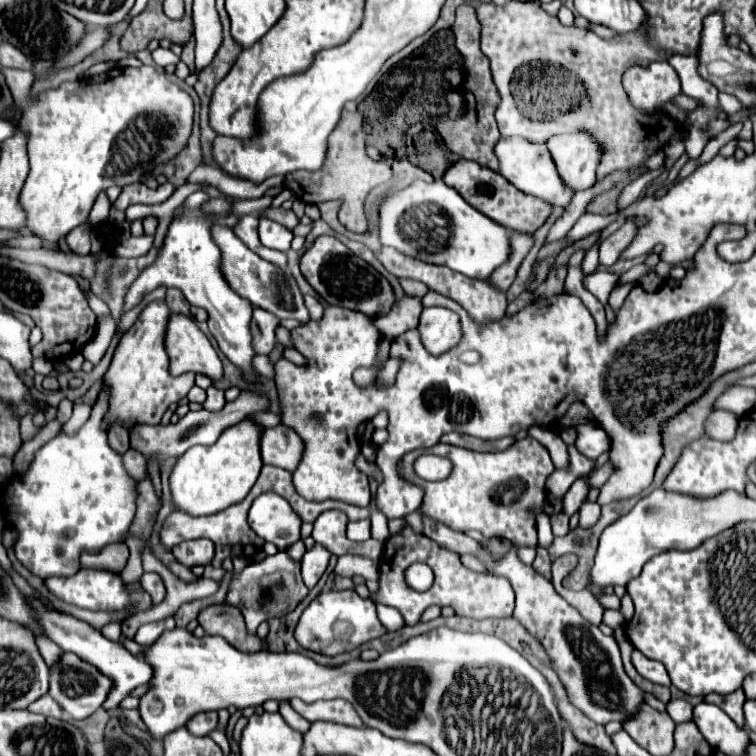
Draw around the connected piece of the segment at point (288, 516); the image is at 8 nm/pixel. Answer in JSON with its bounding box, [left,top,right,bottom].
[248,493,300,551]

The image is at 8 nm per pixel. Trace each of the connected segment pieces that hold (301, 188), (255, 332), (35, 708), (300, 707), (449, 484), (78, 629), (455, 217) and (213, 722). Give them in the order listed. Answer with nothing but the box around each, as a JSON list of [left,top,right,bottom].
[[284,111,392,233],[250,307,280,355],[30,695,62,719],[288,699,362,727],[398,437,554,547],[28,599,154,709],[380,181,512,279],[186,711,218,735]]

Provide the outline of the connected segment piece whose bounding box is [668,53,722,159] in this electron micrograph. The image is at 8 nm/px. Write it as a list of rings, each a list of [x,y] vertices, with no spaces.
[[[672,53],[668,57],[668,63],[678,71],[681,81],[681,91],[698,101],[698,107],[688,116],[685,123],[685,148],[689,159],[700,157],[710,137],[710,123],[718,119],[720,115],[720,103],[718,103],[718,89],[712,87],[712,83],[704,81],[698,75],[698,59]]]

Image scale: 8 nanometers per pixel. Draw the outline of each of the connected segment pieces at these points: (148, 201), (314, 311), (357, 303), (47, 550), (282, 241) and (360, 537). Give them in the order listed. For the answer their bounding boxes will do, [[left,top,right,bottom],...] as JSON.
[[116,183,174,211],[304,295,324,321],[300,235,396,317],[4,388,136,579],[258,217,292,251],[348,519,370,541]]

